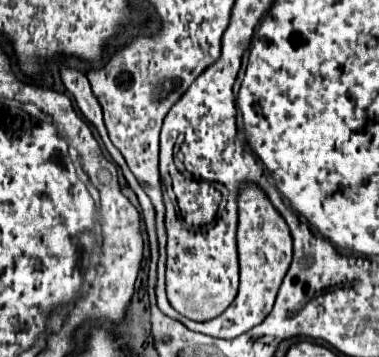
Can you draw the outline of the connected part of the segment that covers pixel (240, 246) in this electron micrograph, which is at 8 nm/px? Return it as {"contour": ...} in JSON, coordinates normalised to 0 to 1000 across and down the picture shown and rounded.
{"contour":[[[641,518],[628,546],[628,633],[625,633],[625,703],[631,725],[631,810],[620,843],[567,894],[557,899],[504,899],[483,882],[472,882],[441,843],[435,826],[435,748],[430,748],[430,720],[425,720],[425,765],[414,782],[414,854],[420,866],[478,899],[488,916],[499,916],[504,927],[551,938],[551,944],[578,944],[578,950],[620,950],[641,933],[652,933],[657,922],[668,922],[673,910],[683,910],[720,866],[736,798],[763,754],[768,737],[768,714],[773,714],[773,675],[757,641],[757,625],[736,608],[731,585],[720,585],[720,574],[704,563],[704,546],[678,524],[678,518]]]}

